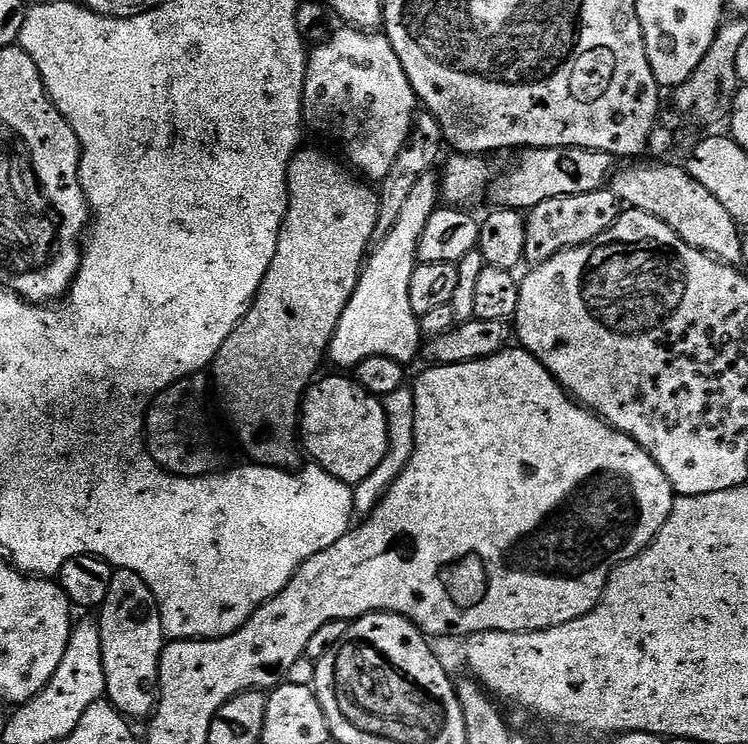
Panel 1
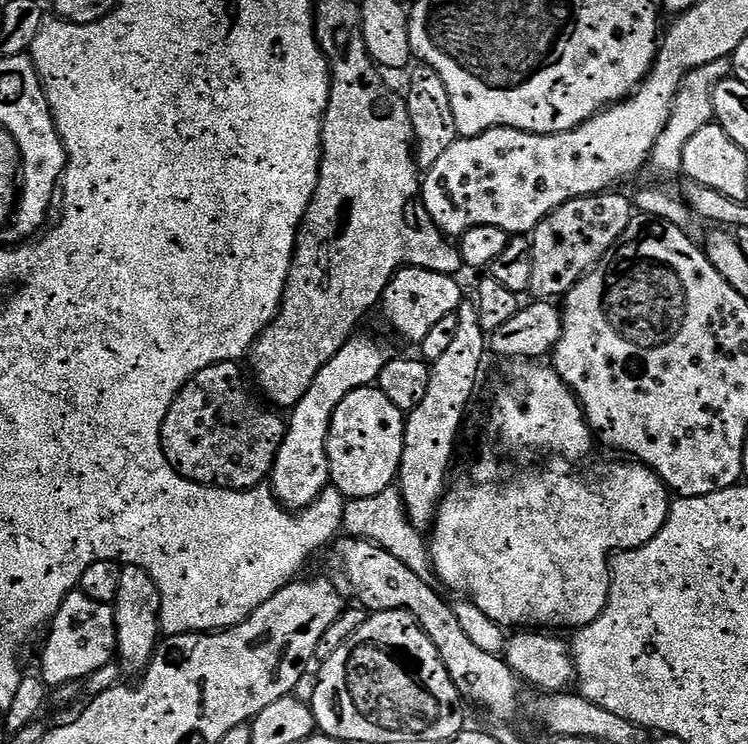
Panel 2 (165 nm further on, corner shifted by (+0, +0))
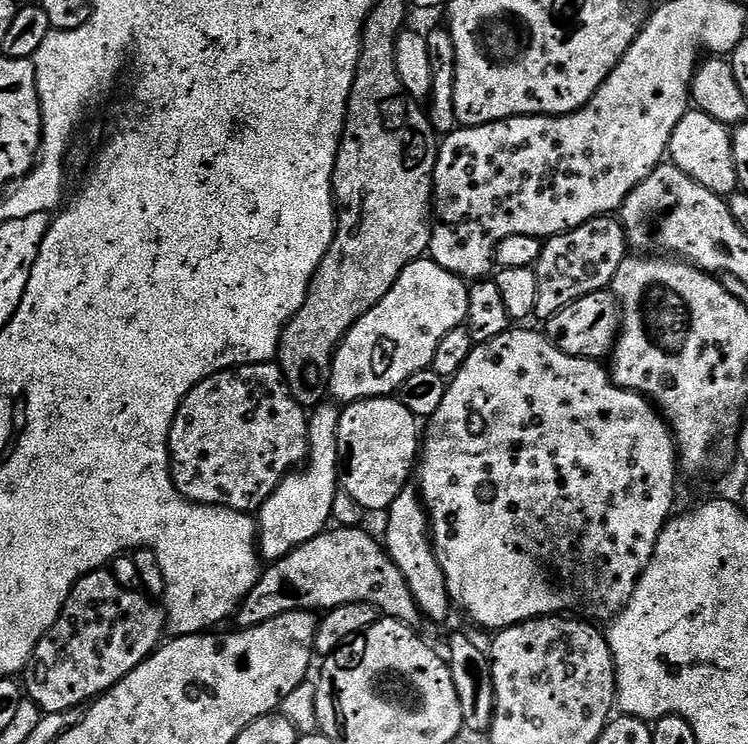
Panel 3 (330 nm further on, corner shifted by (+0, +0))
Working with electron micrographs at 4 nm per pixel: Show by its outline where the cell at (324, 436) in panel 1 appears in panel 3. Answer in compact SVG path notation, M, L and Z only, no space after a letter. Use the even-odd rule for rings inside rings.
M378 396L375 400L358 400L341 411L338 422L338 462L340 463L340 488L360 508L383 513L398 498L403 488L409 487L408 471L413 471L418 460L418 417L402 406L399 398Z

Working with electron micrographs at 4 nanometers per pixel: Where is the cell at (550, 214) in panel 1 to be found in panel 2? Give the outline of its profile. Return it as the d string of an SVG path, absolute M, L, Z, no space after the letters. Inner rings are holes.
M620 190L600 192L597 196L583 196L574 198L558 210L554 210L546 218L538 222L538 226L530 234L532 245L530 246L530 286L528 292L536 300L555 301L557 298L567 296L568 292L580 279L597 267L619 244L626 226L630 226L634 215L633 201L624 197Z

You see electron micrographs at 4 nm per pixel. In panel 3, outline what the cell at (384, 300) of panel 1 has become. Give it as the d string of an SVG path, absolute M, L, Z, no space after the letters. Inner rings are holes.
M325 402L323 404L318 405L317 408L311 409L311 412L308 418L308 459L304 461L301 467L289 472L288 475L285 476L283 482L281 482L281 484L278 485L278 487L275 488L274 491L272 491L272 493L270 494L270 498L266 498L266 502L258 510L258 551L261 557L263 557L265 561L271 562L273 560L281 560L282 558L286 558L286 554L290 554L290 550L294 550L298 546L302 546L302 542L310 542L310 538L314 538L315 536L318 535L319 532L325 531L325 529L329 527L328 519L331 518L332 511L334 511L336 508L336 492L338 496L338 489L340 488L340 463L338 462L338 422L340 421L340 414L341 414L341 409L337 407L335 403L332 403L332 402Z

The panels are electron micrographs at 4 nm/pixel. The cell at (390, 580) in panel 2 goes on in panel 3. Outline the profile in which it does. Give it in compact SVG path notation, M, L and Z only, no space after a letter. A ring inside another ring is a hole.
M334 528L319 532L317 536L310 538L310 542L302 542L302 546L290 550L286 558L271 561L261 571L258 582L250 590L250 594L246 594L246 598L234 613L237 629L262 626L262 622L278 618L278 614L290 614L301 610L323 614L329 608L340 608L343 604L368 604L385 617L405 622L417 619L418 609L412 601L410 586L402 578L402 570L394 566L383 543L360 528Z

